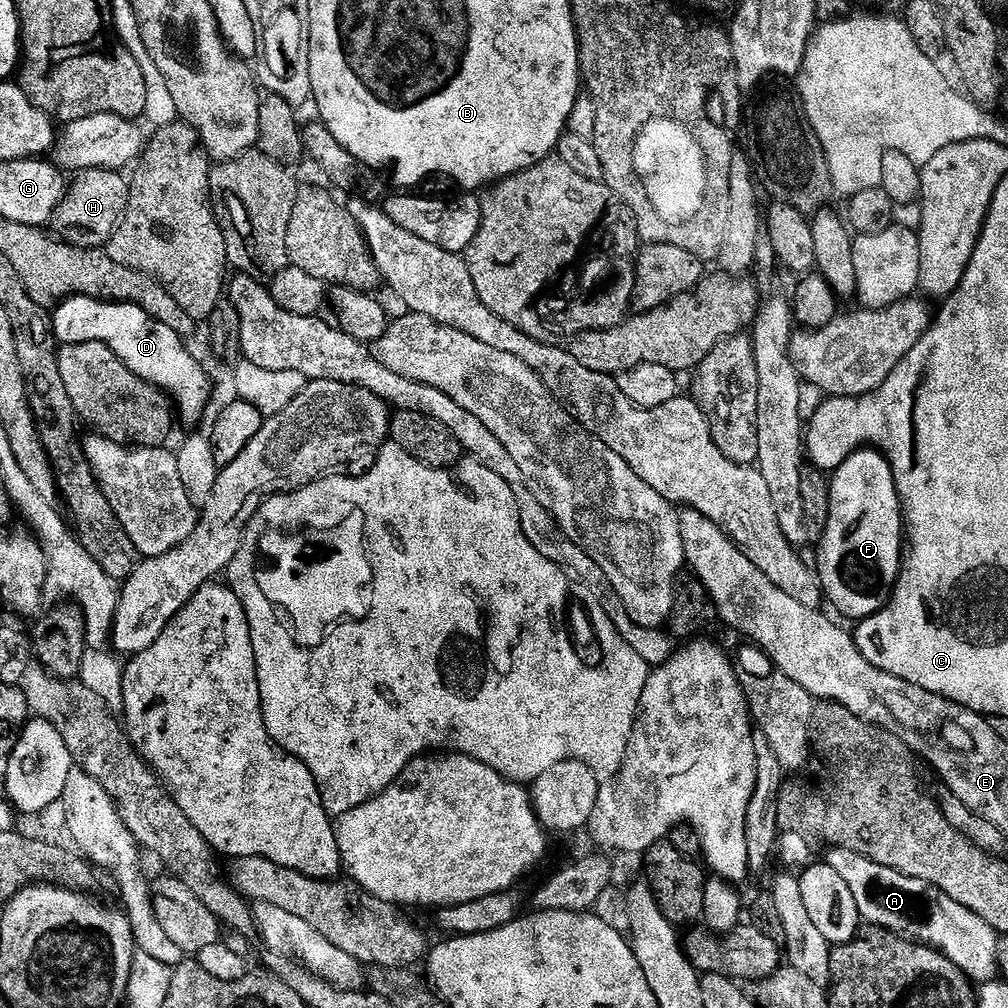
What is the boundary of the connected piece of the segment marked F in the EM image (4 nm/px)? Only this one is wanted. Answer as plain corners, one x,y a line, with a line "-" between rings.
865,446
850,454
842,466
831,473
829,483
830,512
824,536
821,538
818,583
826,600
848,616
863,618
881,612
892,596
896,579
900,577
902,541
906,536
906,520
902,515
900,495
894,474
883,452

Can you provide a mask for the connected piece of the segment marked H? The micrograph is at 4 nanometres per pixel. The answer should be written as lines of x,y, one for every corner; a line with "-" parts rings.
85,168
75,176
76,181
71,181
64,200
56,207
55,231
61,240
70,241
76,248
104,248
128,208
129,181
111,168

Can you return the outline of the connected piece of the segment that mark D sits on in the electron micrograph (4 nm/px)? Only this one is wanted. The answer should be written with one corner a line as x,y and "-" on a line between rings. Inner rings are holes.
70,296
55,305
51,313
52,335
60,344
102,342
134,374
164,389
175,407
188,420
196,420
208,404
208,376
188,353
185,341
170,326
162,326
146,310
133,304
95,300
89,296

